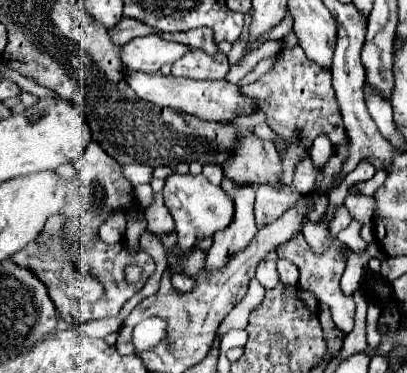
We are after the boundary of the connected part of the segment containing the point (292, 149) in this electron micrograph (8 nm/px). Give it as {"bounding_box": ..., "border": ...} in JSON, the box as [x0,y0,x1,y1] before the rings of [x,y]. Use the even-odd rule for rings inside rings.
{"bounding_box":[243,45,347,185],"border":[[[285,45],[279,59],[275,61],[275,67],[271,67],[271,71],[267,71],[259,83],[245,85],[243,91],[245,95],[251,95],[251,99],[255,97],[259,103],[263,103],[261,111],[265,113],[265,123],[277,133],[275,145],[281,155],[285,185],[291,185],[297,163],[309,157],[315,137],[325,135],[335,147],[345,145],[347,135],[343,131],[343,121],[331,85],[331,71],[323,71],[323,67],[311,63],[299,45]]]}

